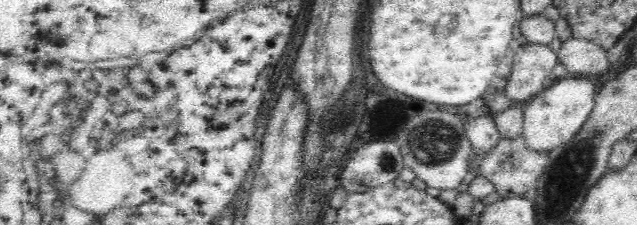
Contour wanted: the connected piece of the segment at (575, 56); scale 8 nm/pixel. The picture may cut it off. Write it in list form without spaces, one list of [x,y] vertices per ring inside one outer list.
[[[569,38],[562,42],[556,61],[566,68],[565,77],[604,74],[609,69],[607,53],[596,43]]]

